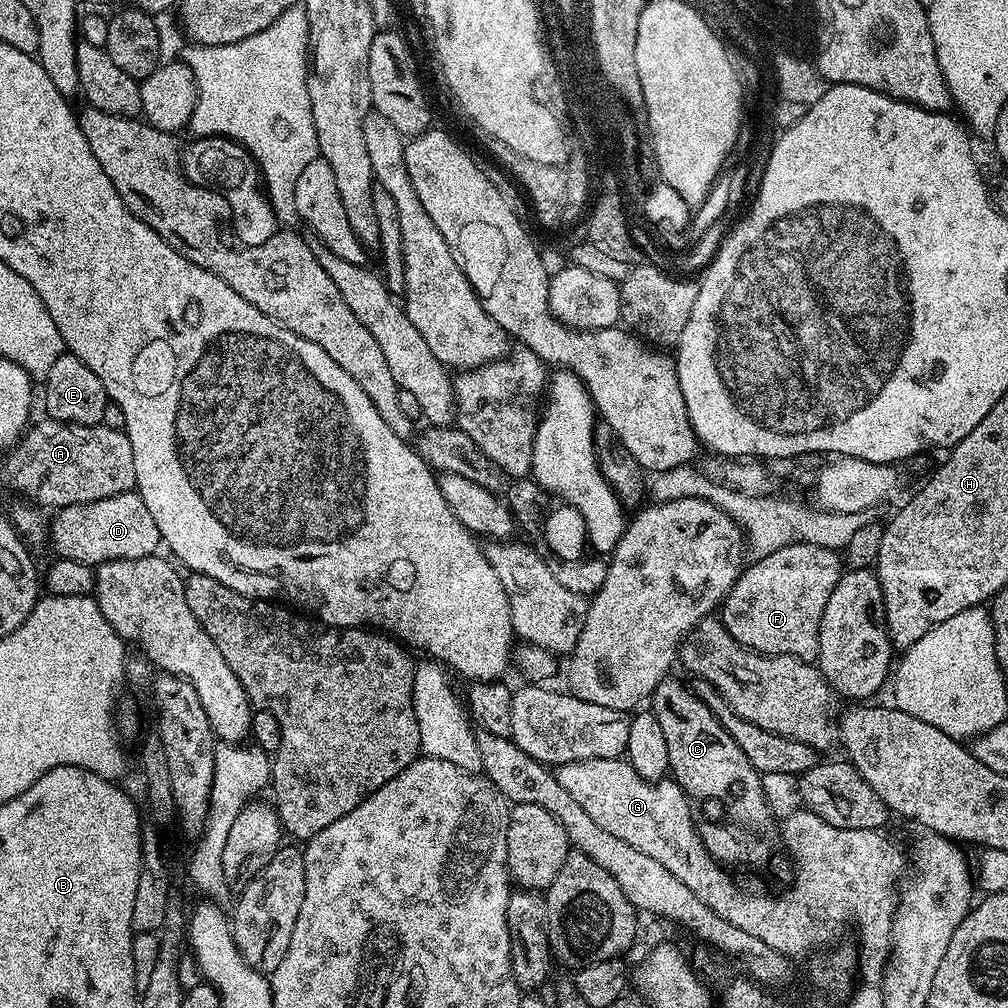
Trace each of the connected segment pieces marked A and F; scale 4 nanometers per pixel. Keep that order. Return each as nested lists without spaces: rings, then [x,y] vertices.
[[[43,418],[25,431],[5,455],[5,484],[39,507],[61,508],[133,491],[136,484],[133,450],[123,431],[99,425],[63,424]]]
[[[790,544],[760,560],[752,560],[749,565],[741,571],[718,609],[718,618],[728,633],[744,648],[764,656],[793,656],[805,662],[815,661],[820,655],[822,610],[826,610],[826,602],[830,602],[830,594],[834,594],[834,586],[838,586],[842,575],[841,553],[822,546]]]

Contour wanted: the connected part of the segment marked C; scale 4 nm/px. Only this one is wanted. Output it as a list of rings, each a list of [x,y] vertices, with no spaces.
[[[675,678],[663,680],[652,691],[650,710],[654,718],[658,718],[658,727],[666,738],[671,779],[693,801],[713,800],[721,804],[728,815],[725,828],[720,824],[699,825],[700,840],[706,850],[724,866],[753,864],[756,868],[766,867],[776,848],[778,852],[777,837],[773,829],[772,832],[768,829],[774,823],[774,817],[763,796],[761,773],[757,772],[750,758],[742,754],[742,746],[726,734],[718,718],[697,698],[695,691]]]

